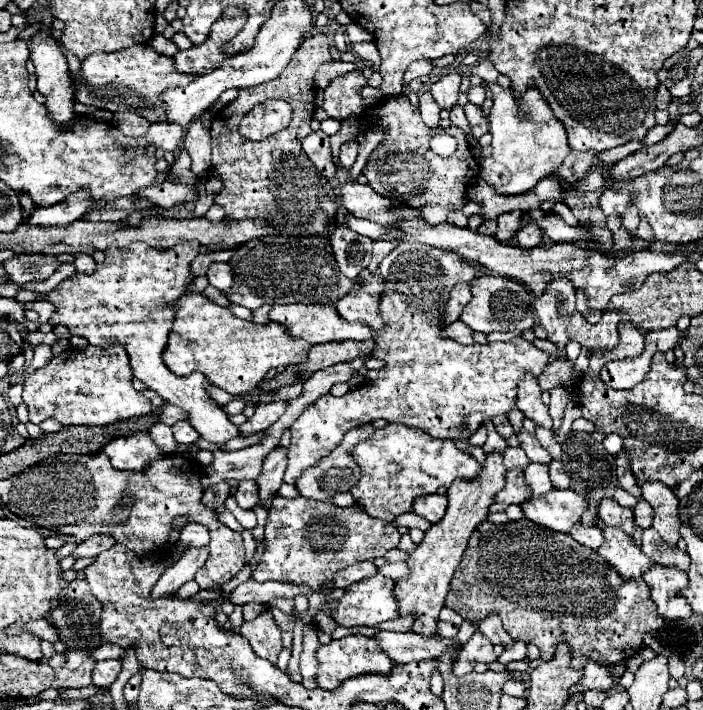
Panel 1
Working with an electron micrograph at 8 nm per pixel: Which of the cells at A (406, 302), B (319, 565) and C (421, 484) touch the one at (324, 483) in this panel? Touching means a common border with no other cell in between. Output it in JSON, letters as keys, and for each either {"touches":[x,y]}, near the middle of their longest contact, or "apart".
{"A":{"touches":[332,451]},"B":{"touches":[315,499]},"C":{"touches":[357,462]}}

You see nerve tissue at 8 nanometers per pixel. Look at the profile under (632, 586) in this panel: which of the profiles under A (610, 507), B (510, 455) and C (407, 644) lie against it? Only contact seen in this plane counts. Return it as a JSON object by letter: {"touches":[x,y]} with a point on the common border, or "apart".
{"A":"apart","B":"apart","C":{"touches":[470,621]}}

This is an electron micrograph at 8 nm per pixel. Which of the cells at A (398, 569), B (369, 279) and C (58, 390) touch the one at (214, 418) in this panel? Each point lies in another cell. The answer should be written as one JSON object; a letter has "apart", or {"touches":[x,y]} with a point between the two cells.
{"A":"apart","B":"apart","C":{"touches":[121,347]}}

